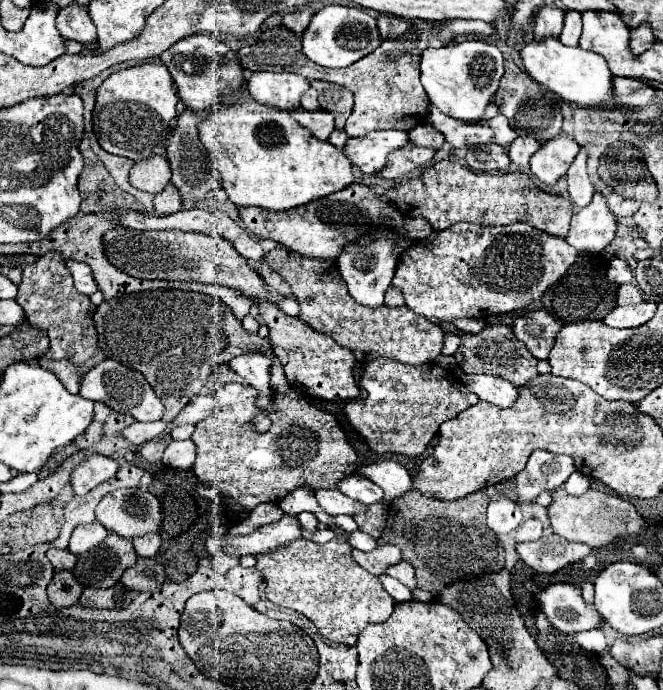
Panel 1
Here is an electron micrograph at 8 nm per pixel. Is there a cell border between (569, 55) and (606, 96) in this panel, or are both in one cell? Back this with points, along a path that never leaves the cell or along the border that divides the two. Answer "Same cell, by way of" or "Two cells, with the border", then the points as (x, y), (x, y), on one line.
Same cell, by way of (581, 80)

